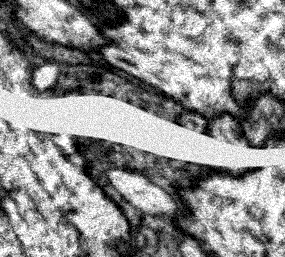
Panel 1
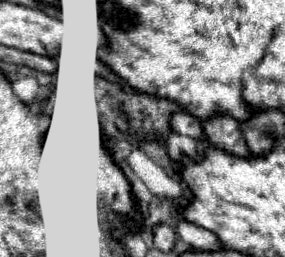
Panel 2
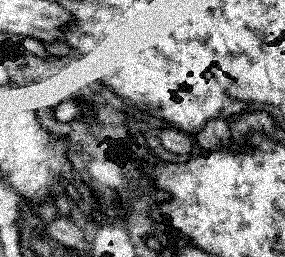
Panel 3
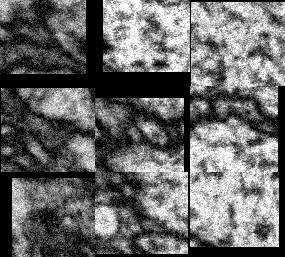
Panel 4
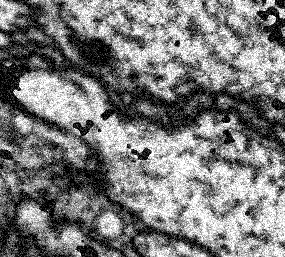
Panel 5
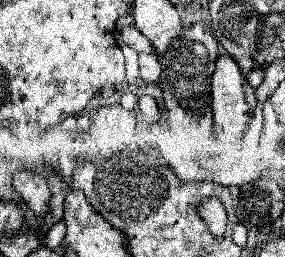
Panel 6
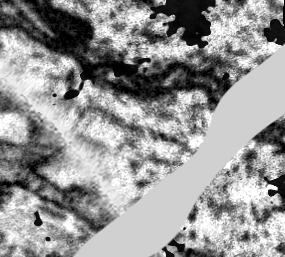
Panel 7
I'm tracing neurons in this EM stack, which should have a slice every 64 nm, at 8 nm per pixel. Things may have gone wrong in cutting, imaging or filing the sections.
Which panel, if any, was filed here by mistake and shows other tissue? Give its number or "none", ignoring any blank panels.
6

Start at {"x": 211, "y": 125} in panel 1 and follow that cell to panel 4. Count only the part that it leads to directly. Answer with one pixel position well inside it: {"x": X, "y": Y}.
{"x": 195, "y": 109}

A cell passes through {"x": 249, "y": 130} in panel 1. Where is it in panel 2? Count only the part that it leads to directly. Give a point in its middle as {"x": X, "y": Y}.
{"x": 261, "y": 132}

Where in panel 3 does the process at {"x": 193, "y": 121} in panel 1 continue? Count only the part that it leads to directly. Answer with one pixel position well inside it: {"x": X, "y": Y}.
{"x": 178, "y": 143}

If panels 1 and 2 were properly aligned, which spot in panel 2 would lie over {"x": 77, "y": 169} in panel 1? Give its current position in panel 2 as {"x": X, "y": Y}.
{"x": 113, "y": 156}

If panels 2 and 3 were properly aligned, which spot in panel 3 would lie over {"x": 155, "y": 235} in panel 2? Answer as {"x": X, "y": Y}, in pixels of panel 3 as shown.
{"x": 146, "y": 242}

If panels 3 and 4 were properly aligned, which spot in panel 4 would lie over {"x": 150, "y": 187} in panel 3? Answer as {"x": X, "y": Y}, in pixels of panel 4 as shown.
{"x": 141, "y": 174}

